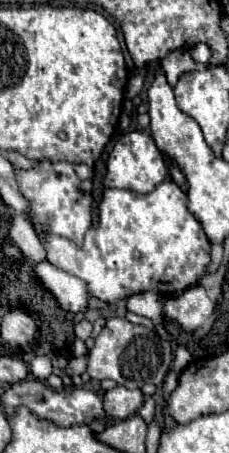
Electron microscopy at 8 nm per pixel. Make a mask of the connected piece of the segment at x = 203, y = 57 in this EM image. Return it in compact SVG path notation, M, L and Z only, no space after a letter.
M197 44L197 46L191 50L191 58L193 58L197 64L209 64L209 56L211 56L211 50L209 50L205 44Z

